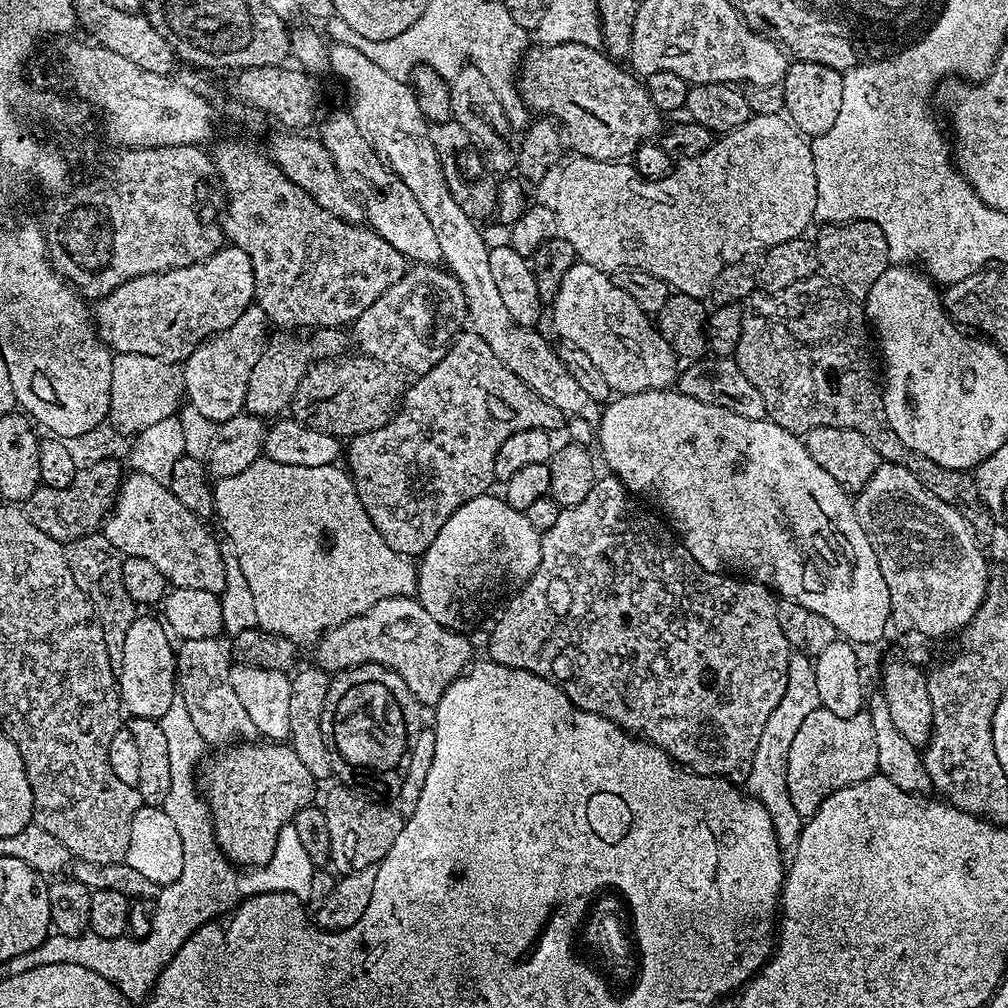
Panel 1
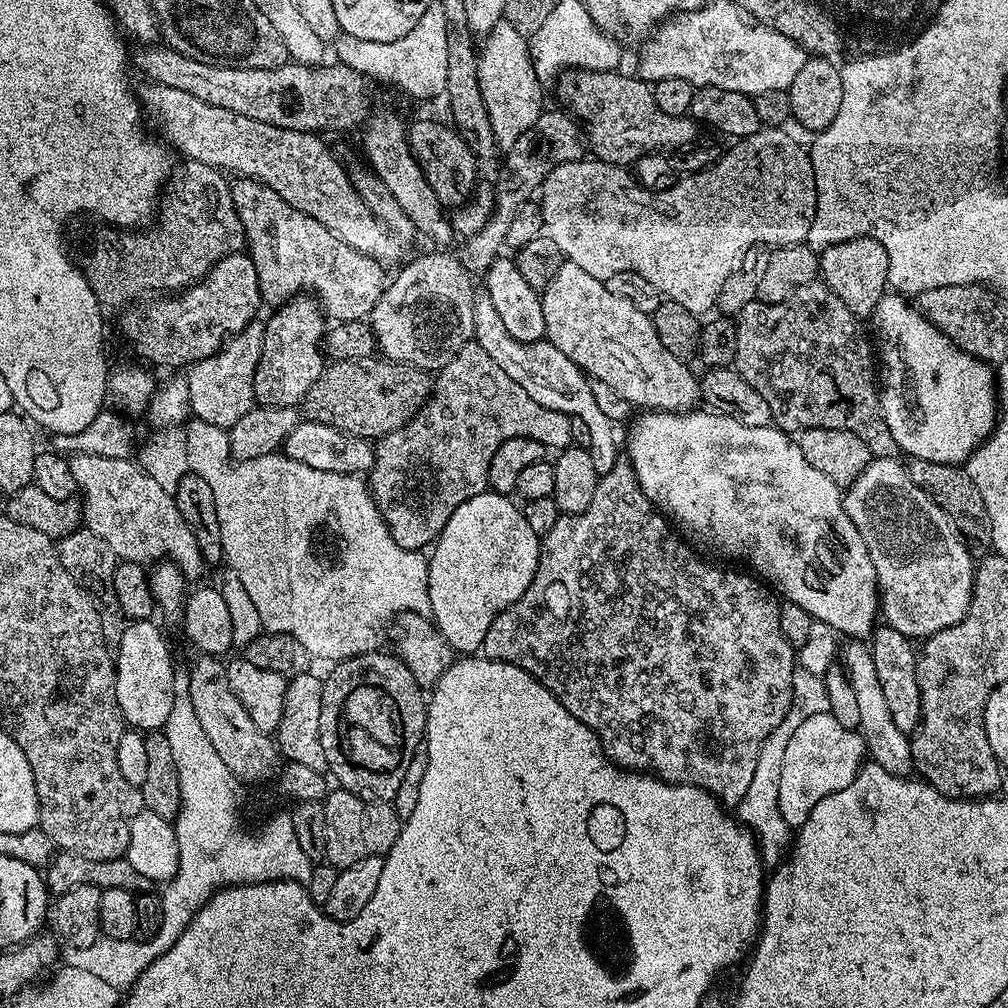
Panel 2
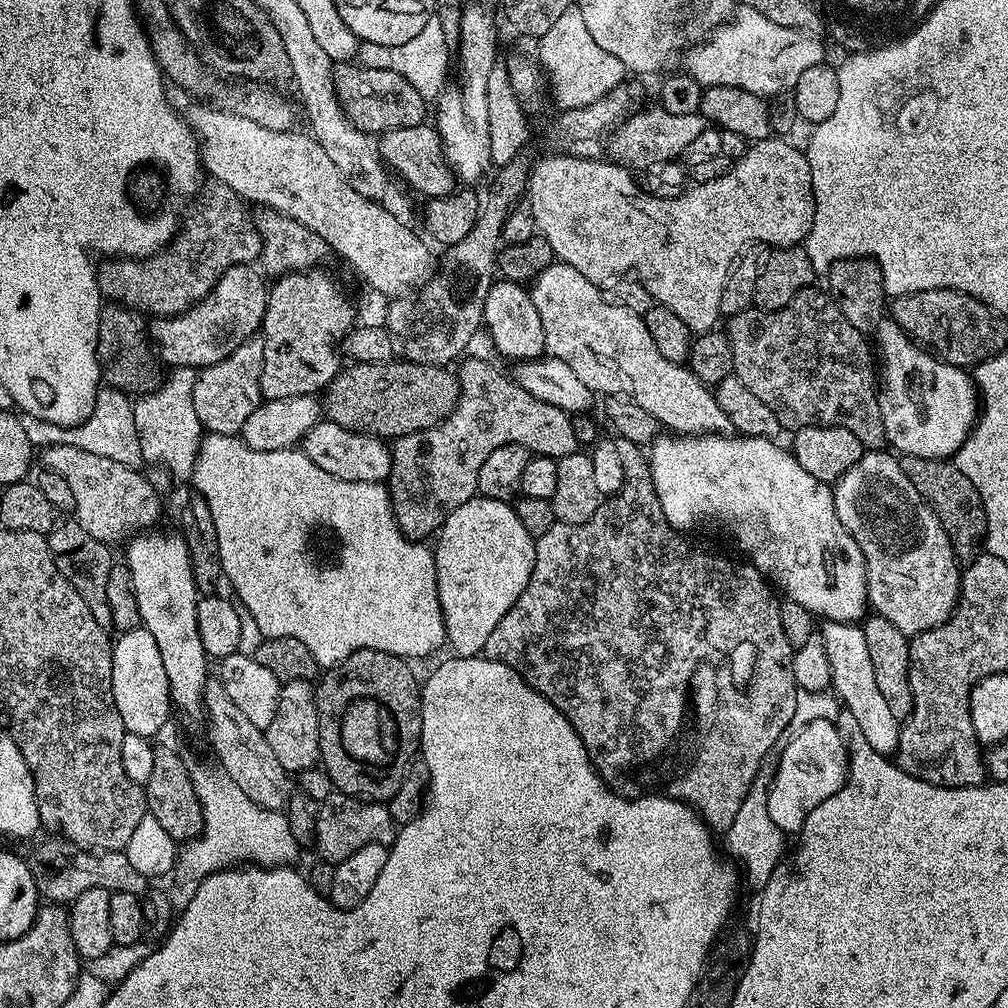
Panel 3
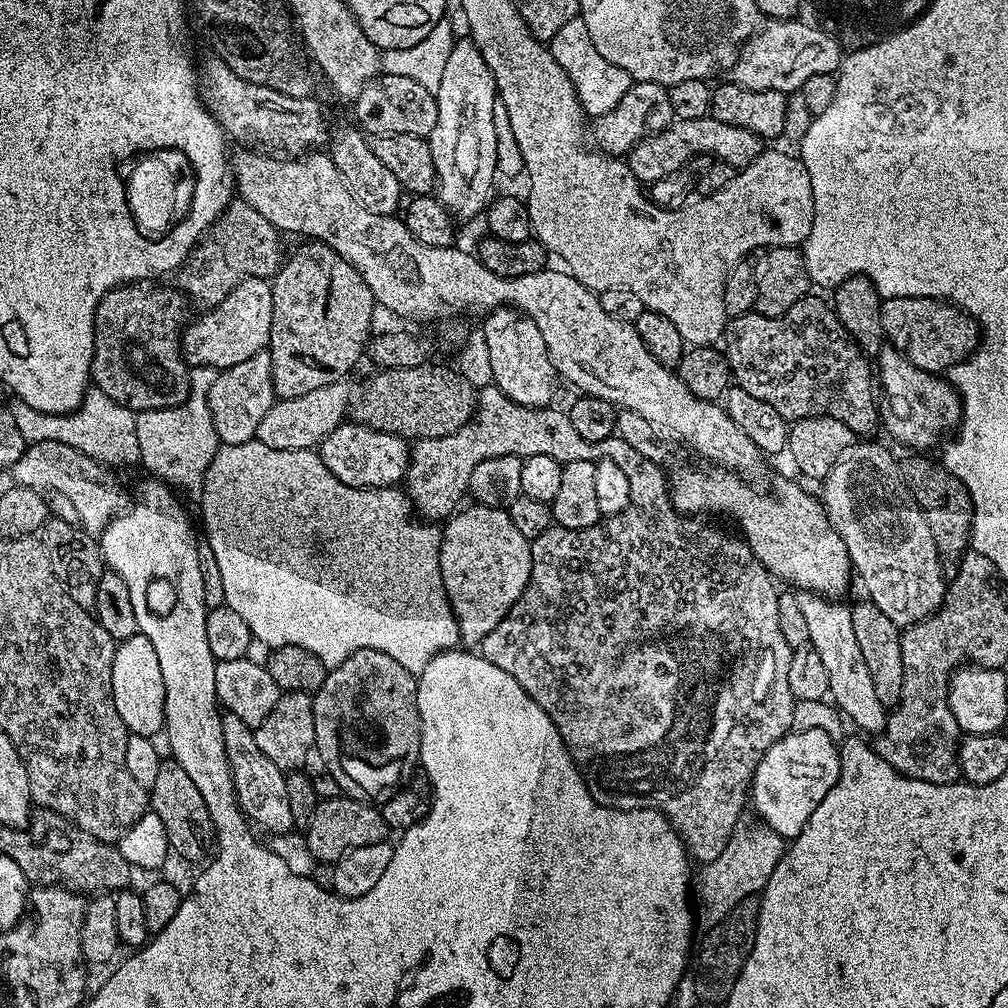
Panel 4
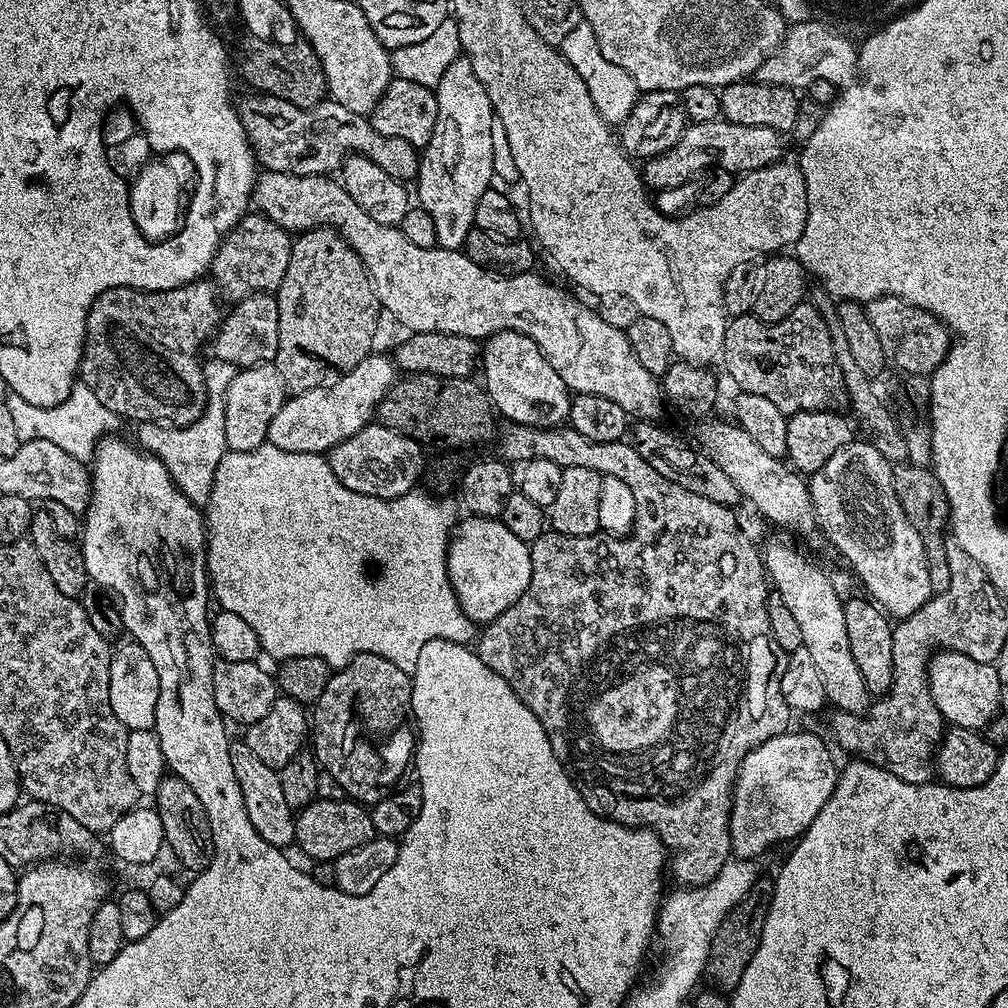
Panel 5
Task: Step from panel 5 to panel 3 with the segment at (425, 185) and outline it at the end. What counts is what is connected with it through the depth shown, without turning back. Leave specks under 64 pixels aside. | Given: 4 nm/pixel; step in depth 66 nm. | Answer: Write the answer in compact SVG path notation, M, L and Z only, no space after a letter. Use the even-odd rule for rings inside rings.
M484 4L463 9L460 18L460 85L449 83L435 101L434 127L440 133L447 164L468 186L484 176L492 164L492 111L488 105L488 78L497 65L496 28Z

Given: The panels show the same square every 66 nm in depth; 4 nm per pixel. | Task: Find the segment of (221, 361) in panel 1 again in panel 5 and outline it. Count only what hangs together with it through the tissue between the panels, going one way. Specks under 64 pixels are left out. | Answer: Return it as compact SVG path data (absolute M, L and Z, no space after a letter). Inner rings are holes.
M275 363L252 364L237 371L225 394L225 434L227 451L245 452L266 443L270 430L270 418L282 410L286 389L282 374Z

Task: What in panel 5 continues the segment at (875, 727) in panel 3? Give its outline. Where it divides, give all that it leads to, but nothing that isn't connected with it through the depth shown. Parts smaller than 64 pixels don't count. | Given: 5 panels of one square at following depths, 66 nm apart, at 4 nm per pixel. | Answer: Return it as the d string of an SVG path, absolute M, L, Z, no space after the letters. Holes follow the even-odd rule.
M788 544L763 545L762 559L764 571L775 595L786 602L790 614L794 614L794 622L802 626L802 642L810 650L811 659L818 666L818 673L825 686L825 701L833 709L842 712L863 714L870 707L870 697L866 690L866 682L862 682L862 674L858 671L858 662L854 662L854 654L850 654L850 637L846 635L846 614L844 600L836 593L832 580L816 564L811 564L800 552L795 552Z

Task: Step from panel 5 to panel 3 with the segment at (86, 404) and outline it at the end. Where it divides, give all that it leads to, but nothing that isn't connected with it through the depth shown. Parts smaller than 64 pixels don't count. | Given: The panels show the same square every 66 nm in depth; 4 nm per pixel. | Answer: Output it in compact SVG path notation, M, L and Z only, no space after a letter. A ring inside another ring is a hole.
M101 387L96 394L94 410L86 422L78 426L58 426L46 422L42 418L24 414L20 416L22 430L26 430L26 438L37 449L53 448L54 446L78 446L78 450L86 450L89 454L99 454L102 458L111 458L113 462L122 462L122 466L139 469L145 463L142 454L142 442L139 440L138 429L134 426L133 401L129 393L120 392L117 388Z

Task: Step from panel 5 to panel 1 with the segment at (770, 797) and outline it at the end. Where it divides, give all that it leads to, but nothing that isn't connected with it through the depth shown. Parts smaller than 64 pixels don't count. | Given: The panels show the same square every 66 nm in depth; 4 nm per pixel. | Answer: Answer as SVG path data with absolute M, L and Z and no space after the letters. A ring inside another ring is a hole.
M826 707L814 710L794 736L787 760L787 786L791 802L802 818L813 815L817 805L830 793L864 781L877 773L873 722L866 710L841 718Z

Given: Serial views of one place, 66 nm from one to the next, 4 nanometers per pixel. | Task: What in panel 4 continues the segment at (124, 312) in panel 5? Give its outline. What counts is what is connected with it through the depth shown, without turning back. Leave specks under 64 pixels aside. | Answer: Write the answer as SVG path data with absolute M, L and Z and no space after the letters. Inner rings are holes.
M175 287L153 292L148 288L110 288L94 314L91 383L135 413L183 404L190 393L190 368L180 350L180 338L190 320L189 301Z

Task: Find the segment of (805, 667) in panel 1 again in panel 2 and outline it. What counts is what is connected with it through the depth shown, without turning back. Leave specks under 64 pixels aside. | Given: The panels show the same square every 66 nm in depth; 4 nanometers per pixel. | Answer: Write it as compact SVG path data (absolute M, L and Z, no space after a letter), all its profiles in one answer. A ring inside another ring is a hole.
M803 670L797 671L792 683L792 705L782 722L768 735L766 742L758 750L758 763L754 766L754 779L738 805L739 823L754 833L754 839L760 849L760 859L765 865L776 866L785 859L794 840L794 828L787 824L779 809L779 783L782 779L782 766L786 757L786 746L794 735L794 730L805 722L806 718L823 712L831 713L830 698L826 694L823 676L815 676Z

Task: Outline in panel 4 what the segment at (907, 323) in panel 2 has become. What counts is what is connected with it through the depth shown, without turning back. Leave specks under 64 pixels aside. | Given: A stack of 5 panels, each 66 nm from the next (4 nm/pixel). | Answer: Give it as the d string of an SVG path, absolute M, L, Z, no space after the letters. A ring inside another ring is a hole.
M885 346L881 348L878 357L878 388L884 391L878 400L878 411L883 427L888 427L888 432L900 444L905 444L908 450L928 450L931 444L939 445L940 432L955 429L960 422L960 398L956 394L956 389L948 383L947 379L931 372L923 372L920 368L915 368L897 348ZM916 407L924 411L924 420L916 420Z

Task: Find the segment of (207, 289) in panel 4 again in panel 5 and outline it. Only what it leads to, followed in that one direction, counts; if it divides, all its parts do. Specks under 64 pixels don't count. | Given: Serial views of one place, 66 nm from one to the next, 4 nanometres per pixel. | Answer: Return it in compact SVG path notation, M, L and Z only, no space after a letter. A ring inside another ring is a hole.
M245 214L240 223L220 241L220 248L214 254L210 267L211 279L232 302L254 292L275 293L282 278L286 278L286 266L290 266L293 237L288 229L279 228L263 214L252 215Z

